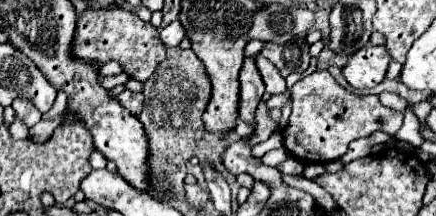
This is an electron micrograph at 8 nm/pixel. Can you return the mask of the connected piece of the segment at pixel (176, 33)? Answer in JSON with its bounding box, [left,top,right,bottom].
[160,20,184,46]

